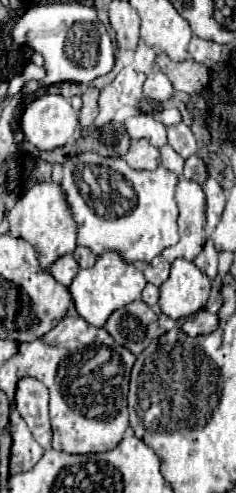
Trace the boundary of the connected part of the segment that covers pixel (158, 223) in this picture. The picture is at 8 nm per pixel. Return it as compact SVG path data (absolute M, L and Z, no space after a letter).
M85 152L63 164L63 190L77 222L77 244L87 246L93 254L117 250L127 262L151 262L165 248L179 242L175 186L179 176L157 166L155 170L133 170L123 158L105 158Z

